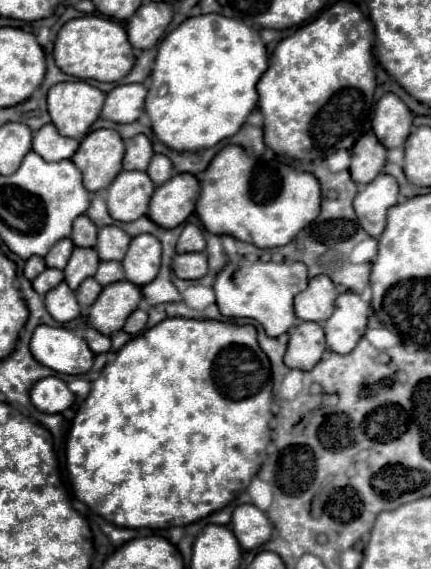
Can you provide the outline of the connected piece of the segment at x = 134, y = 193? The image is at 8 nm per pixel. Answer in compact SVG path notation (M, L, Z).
M120 171L108 187L108 211L116 221L136 221L148 211L154 183L144 171Z

